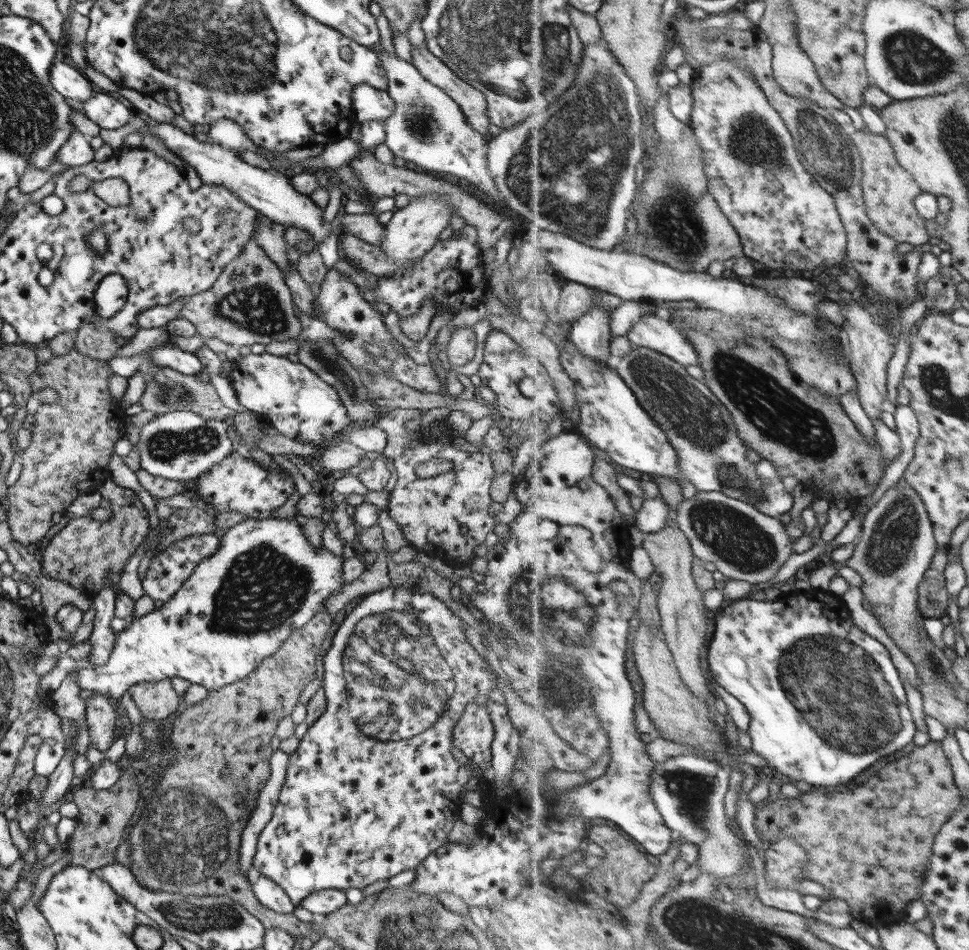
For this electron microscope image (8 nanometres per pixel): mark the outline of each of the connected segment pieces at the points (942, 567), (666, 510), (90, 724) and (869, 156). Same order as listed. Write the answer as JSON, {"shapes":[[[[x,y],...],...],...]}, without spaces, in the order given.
{"shapes":[[[[950,546],[941,547],[934,556],[934,562],[919,586],[919,600],[917,610],[922,619],[941,618],[949,606],[949,592],[946,585],[947,554]]],[[[660,495],[644,501],[641,510],[635,516],[635,526],[646,533],[663,530],[671,516],[672,503]]],[[[96,692],[84,700],[84,717],[90,742],[102,753],[112,743],[116,718],[114,707]]],[[[869,127],[851,130],[850,137],[862,158],[862,189],[868,215],[875,226],[897,242],[907,242],[915,248],[931,240],[925,219],[917,210],[915,199],[924,191],[916,178],[899,162],[894,146],[887,135],[875,134]]]]}

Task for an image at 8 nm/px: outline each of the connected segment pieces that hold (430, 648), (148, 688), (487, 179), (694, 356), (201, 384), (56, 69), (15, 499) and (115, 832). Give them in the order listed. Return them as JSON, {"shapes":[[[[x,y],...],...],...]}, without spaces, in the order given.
{"shapes":[[[[390,585],[383,590],[362,596],[361,601],[351,609],[339,624],[338,629],[335,630],[329,649],[321,658],[323,674],[322,680],[318,683],[323,689],[326,707],[324,712],[315,719],[315,722],[307,727],[305,734],[298,740],[294,752],[288,755],[285,782],[279,790],[271,818],[257,836],[255,853],[251,859],[253,868],[259,874],[270,878],[285,891],[289,902],[293,904],[293,908],[299,908],[303,898],[316,890],[337,889],[344,891],[347,888],[361,890],[377,880],[388,880],[400,872],[412,870],[428,854],[447,842],[447,835],[449,835],[454,821],[460,819],[459,810],[462,802],[460,802],[459,792],[461,787],[464,787],[469,779],[481,774],[481,769],[475,767],[473,763],[468,766],[469,760],[467,760],[466,766],[461,766],[449,753],[452,746],[452,728],[466,704],[477,703],[486,708],[486,702],[490,700],[485,694],[496,688],[495,673],[491,671],[491,667],[485,659],[479,656],[467,643],[462,631],[463,623],[463,619],[453,613],[433,594],[422,591],[415,592],[400,586]]],[[[167,678],[132,684],[127,692],[142,716],[148,720],[161,721],[179,711],[180,697]]],[[[375,51],[387,80],[385,92],[394,102],[394,111],[384,120],[384,141],[394,157],[413,162],[421,168],[464,178],[489,195],[494,202],[502,196],[495,188],[493,179],[486,169],[486,146],[483,134],[473,130],[461,109],[439,88],[426,80],[397,55],[386,51]]],[[[655,314],[643,316],[626,338],[634,347],[655,350],[686,368],[699,364],[698,350],[690,338],[676,324]]],[[[163,367],[148,370],[147,380],[142,389],[139,403],[142,410],[148,410],[155,414],[183,410],[199,414],[205,419],[219,421],[223,421],[227,417],[233,417],[236,413],[221,403],[209,381],[200,381],[195,375],[186,375],[171,368]]],[[[66,61],[51,63],[48,70],[49,83],[61,97],[71,98],[83,104],[90,96],[93,96],[93,86],[83,73]]],[[[71,348],[65,355],[53,357],[48,362],[37,364],[36,370],[30,374],[28,381],[32,392],[42,388],[55,390],[57,398],[52,403],[38,404],[33,414],[31,438],[26,449],[20,453],[21,470],[14,484],[7,487],[8,514],[7,526],[13,541],[17,541],[26,547],[37,542],[45,536],[52,525],[51,514],[64,509],[80,494],[95,492],[103,481],[109,478],[108,462],[113,453],[113,443],[123,434],[115,434],[115,424],[119,424],[121,430],[121,418],[105,418],[109,416],[107,408],[115,408],[115,399],[107,390],[107,378],[112,375],[107,362],[96,361],[85,355],[81,355]]],[[[121,767],[117,783],[103,792],[83,784],[77,784],[71,789],[67,798],[77,806],[79,818],[73,819],[76,826],[66,842],[67,853],[71,854],[67,865],[82,866],[94,872],[102,866],[115,863],[114,852],[140,797],[140,786],[135,782],[138,771],[133,767]]]]}

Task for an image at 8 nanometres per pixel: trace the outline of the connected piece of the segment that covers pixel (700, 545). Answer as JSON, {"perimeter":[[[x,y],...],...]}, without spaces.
{"perimeter":[[[699,491],[693,498],[685,499],[677,508],[678,525],[688,536],[695,556],[712,562],[727,580],[745,580],[751,584],[771,582],[775,574],[793,556],[793,540],[785,525],[777,517],[769,516],[755,505],[731,498],[721,491]]]}

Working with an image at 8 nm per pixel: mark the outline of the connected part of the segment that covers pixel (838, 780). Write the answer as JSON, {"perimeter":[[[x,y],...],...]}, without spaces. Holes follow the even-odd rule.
{"perimeter":[[[819,591],[815,598],[803,600],[799,606],[789,606],[781,599],[773,601],[757,601],[750,598],[731,601],[723,610],[713,616],[714,629],[708,645],[708,664],[710,672],[729,694],[738,698],[751,715],[750,735],[752,738],[752,750],[767,760],[767,763],[777,770],[777,773],[787,777],[791,782],[803,781],[811,786],[843,786],[851,780],[855,780],[859,774],[863,774],[867,768],[881,758],[895,754],[914,742],[916,735],[915,722],[907,704],[907,692],[903,688],[903,681],[899,678],[899,670],[895,668],[889,650],[879,642],[863,632],[859,626],[855,626],[845,602],[839,598],[833,598],[829,591]],[[815,598],[821,598],[821,610],[817,610]]]}

